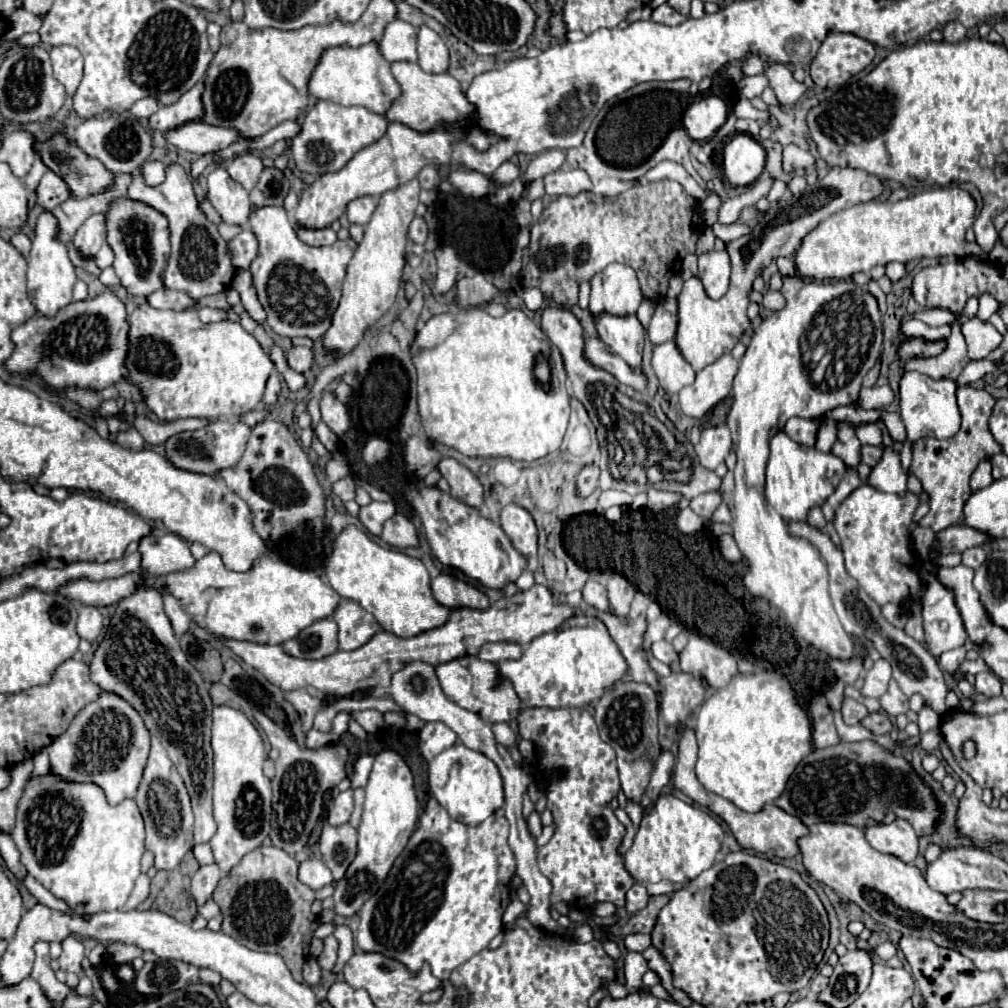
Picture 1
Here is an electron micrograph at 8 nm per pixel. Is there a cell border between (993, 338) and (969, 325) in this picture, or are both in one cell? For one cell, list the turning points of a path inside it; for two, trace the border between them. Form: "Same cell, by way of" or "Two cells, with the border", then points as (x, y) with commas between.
Same cell, by way of (981, 331)

